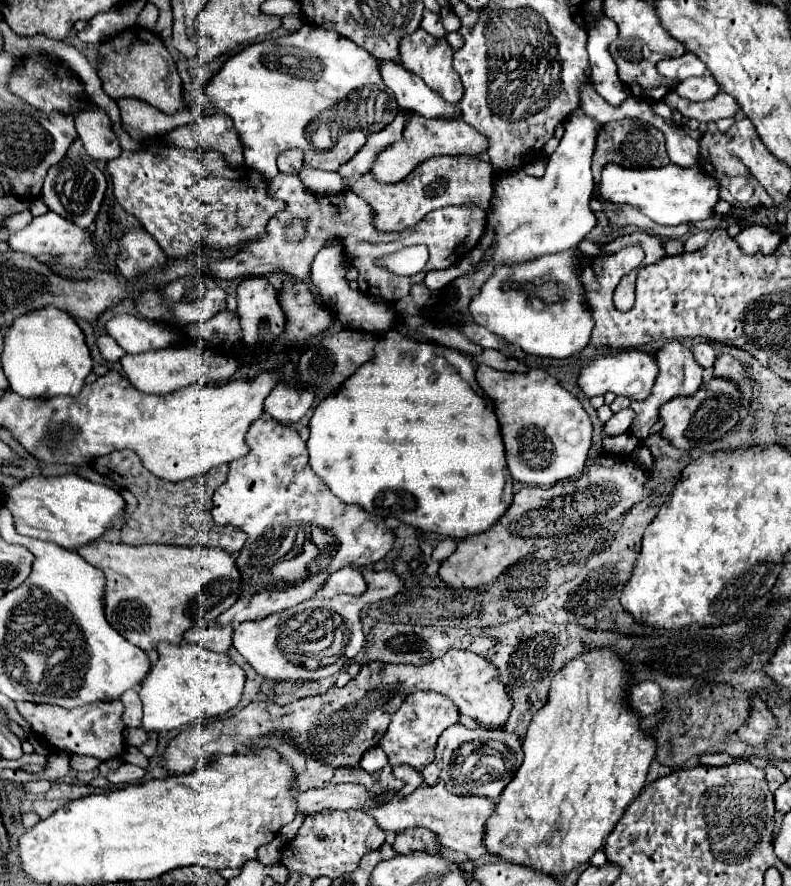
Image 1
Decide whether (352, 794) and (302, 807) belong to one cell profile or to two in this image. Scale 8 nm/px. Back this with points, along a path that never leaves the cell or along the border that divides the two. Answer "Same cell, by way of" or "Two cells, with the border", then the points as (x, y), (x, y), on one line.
Same cell, by way of (309, 800)

